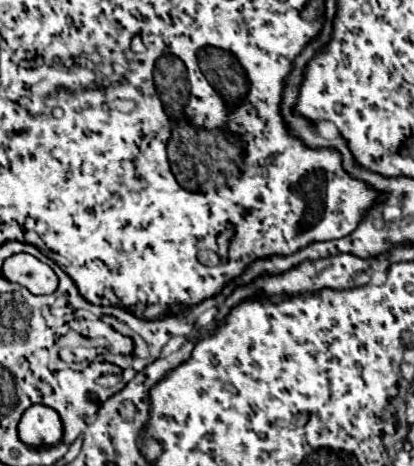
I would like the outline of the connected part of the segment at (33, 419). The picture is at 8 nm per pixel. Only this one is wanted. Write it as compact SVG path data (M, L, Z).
M42 404L30 406L18 424L20 440L34 448L46 448L62 440L62 422L60 416Z

